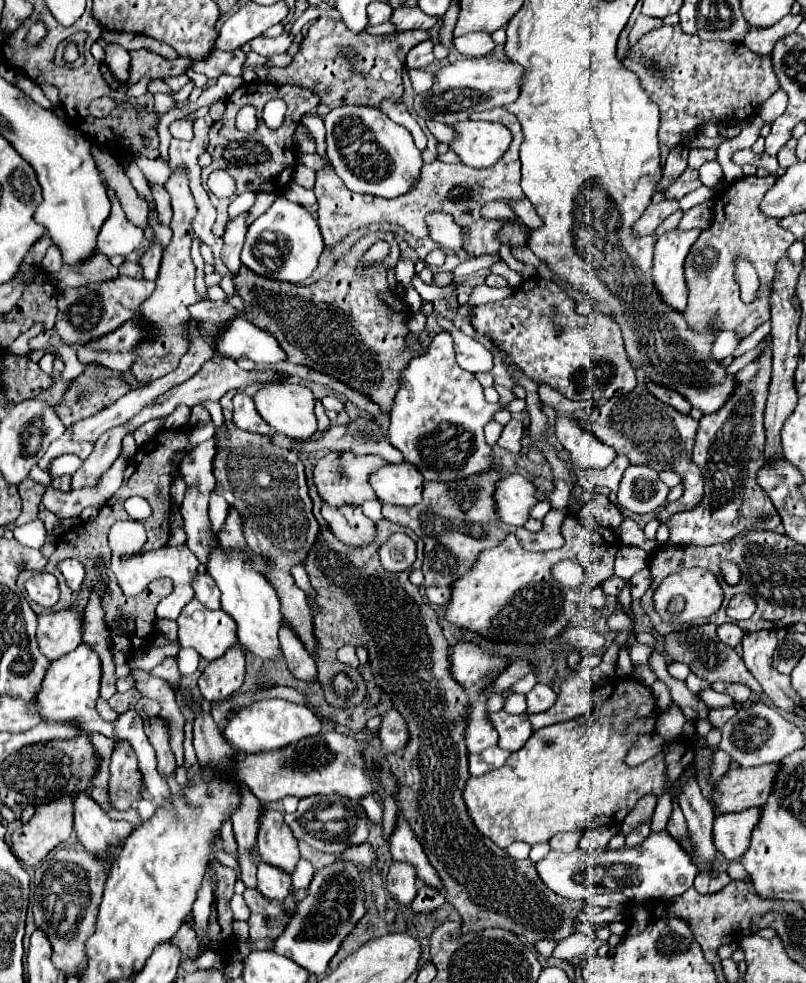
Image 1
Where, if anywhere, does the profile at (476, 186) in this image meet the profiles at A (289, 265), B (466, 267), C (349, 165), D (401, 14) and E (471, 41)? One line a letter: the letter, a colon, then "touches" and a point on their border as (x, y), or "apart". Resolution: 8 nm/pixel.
A: touches (320, 234)
B: touches (484, 255)
C: touches (373, 194)
D: apart
E: apart

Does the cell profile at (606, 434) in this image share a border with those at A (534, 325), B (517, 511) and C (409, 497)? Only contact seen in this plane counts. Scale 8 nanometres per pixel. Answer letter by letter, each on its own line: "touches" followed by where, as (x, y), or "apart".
A: touches (618, 395)
B: apart
C: apart

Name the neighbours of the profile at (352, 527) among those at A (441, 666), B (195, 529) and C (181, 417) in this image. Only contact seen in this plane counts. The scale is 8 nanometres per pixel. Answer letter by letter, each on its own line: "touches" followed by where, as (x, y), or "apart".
A: touches (349, 544)
B: apart
C: apart

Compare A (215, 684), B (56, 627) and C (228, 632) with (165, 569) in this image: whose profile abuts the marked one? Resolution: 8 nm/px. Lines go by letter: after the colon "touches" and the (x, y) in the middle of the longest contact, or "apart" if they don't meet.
A: apart
B: apart
C: touches (183, 606)

